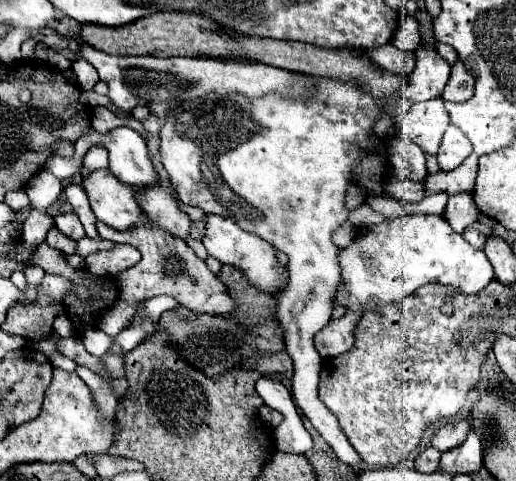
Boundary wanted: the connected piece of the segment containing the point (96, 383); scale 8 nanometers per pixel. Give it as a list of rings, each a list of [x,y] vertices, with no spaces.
[[[82,365],[76,369],[76,373],[82,377],[84,383],[88,383],[88,387],[92,387],[94,401],[100,407],[100,411],[104,413],[104,417],[114,419],[116,407],[118,407],[118,399],[116,399],[112,387],[108,387],[108,383],[100,375],[96,375],[94,371],[90,371],[90,369],[82,367]]]

